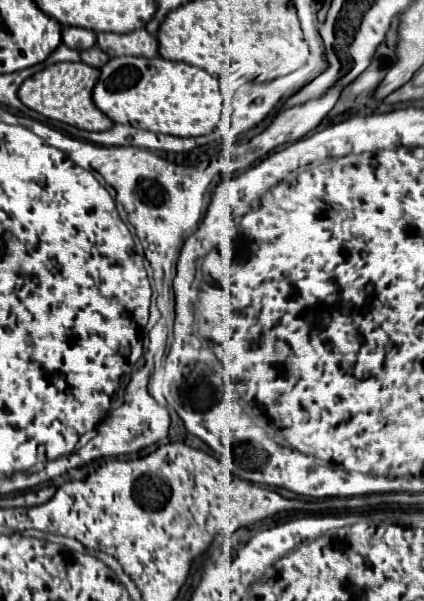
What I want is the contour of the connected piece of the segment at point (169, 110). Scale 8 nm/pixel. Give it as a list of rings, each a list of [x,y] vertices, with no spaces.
[[[117,56],[103,68],[93,88],[95,106],[117,124],[171,134],[171,136],[203,136],[209,134],[221,116],[219,80],[201,68],[185,62],[169,62],[161,56]]]

